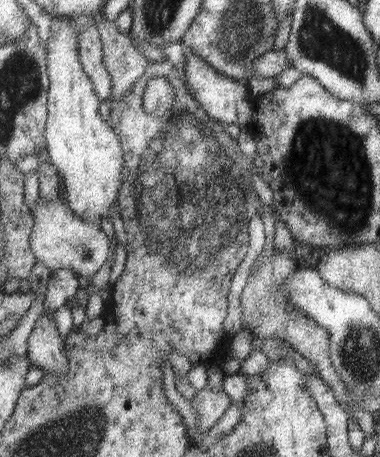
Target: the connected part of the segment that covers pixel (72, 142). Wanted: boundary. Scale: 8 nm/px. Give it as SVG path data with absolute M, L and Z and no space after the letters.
M56 19L53 22L47 47L50 117L47 122L45 141L50 159L62 177L69 207L89 223L99 224L103 217L109 217L109 209L113 207L113 202L118 205L125 158L122 140L115 128L102 116L102 99L95 91L91 76L83 67L80 57L80 33L82 33L82 27L71 19Z

